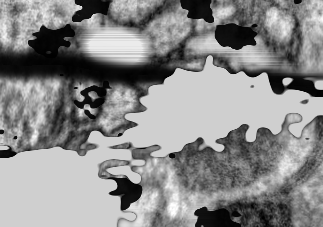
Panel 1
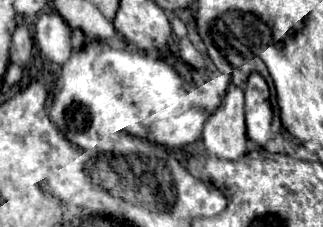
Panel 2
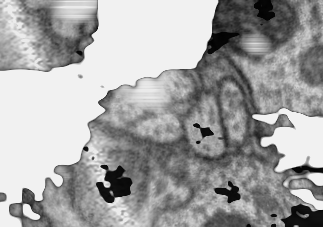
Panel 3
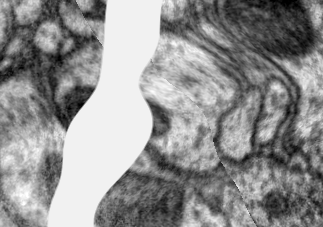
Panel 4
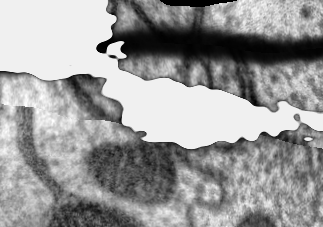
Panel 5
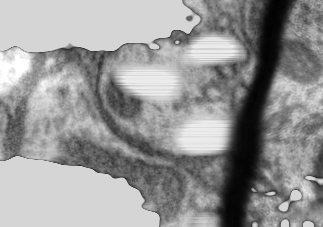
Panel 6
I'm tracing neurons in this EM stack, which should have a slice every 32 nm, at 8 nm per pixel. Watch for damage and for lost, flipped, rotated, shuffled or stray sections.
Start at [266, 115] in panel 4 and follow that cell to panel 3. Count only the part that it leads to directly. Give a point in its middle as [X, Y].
[234, 111]

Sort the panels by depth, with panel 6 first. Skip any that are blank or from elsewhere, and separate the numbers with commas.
6, 1, 4, 3, 2, 5

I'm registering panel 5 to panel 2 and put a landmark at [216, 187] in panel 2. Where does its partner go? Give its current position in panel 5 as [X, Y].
[212, 175]

